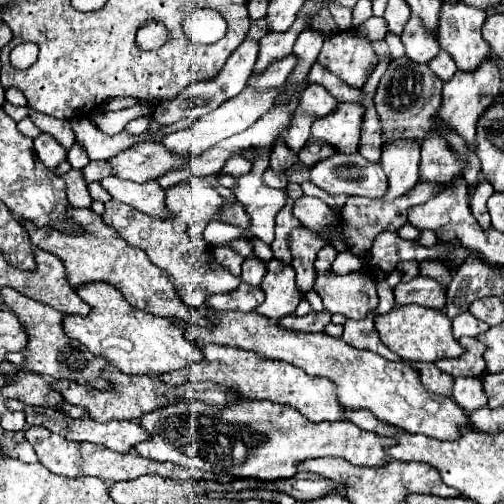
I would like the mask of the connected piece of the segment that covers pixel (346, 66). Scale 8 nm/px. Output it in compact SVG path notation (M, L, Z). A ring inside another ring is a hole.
M341 31L323 43L317 61L347 85L359 89L367 81L367 69L377 65L371 41L359 39L349 31Z

